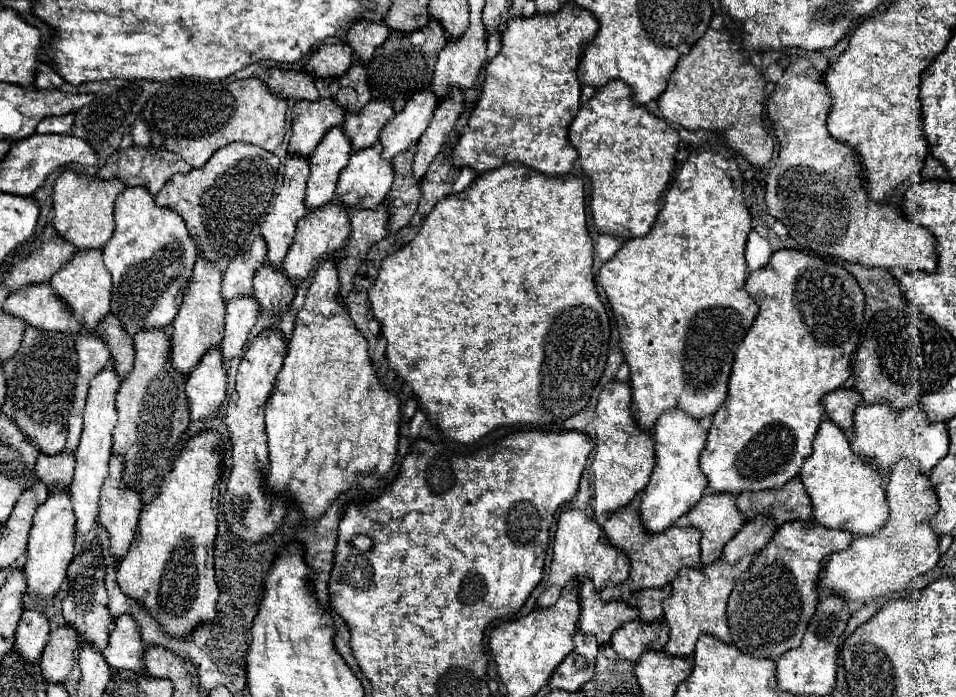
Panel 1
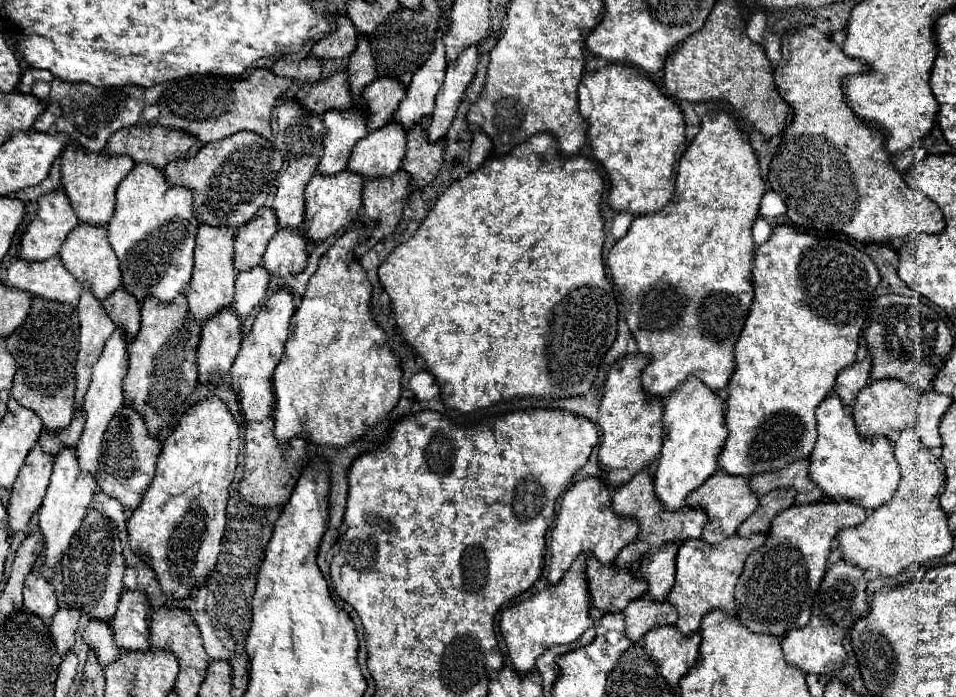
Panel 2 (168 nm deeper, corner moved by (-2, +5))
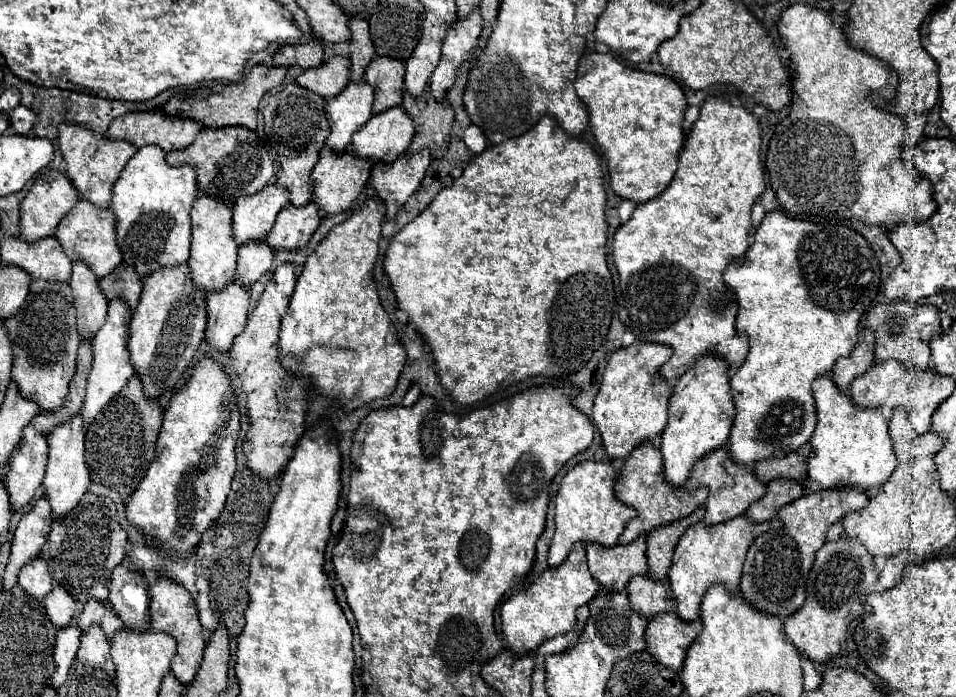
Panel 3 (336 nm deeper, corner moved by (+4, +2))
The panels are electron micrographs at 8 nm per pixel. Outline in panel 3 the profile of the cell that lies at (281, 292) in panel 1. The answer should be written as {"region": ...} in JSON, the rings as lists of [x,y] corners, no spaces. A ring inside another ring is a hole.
{"region":[[[314,202],[310,206],[294,208],[286,206],[274,222],[274,230],[268,234],[266,244],[272,250],[302,250],[306,248],[310,236],[320,224],[320,214]]]}

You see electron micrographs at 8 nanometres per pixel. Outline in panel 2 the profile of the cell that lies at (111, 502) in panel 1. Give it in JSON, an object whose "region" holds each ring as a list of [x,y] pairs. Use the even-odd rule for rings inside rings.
{"region":[[[122,407],[114,417],[112,423],[108,423],[108,431],[104,433],[102,443],[102,461],[100,471],[96,473],[98,487],[116,497],[122,505],[134,509],[140,505],[144,491],[152,483],[154,469],[156,469],[156,457],[160,455],[160,439],[148,435],[148,427],[144,427],[144,419],[132,411],[132,407]]]}

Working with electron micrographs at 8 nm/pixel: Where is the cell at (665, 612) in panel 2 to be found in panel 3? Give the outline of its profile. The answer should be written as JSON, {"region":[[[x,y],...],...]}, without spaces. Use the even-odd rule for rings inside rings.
{"region":[[[648,576],[630,580],[628,600],[630,608],[648,620],[664,612],[674,614],[674,600],[670,598],[670,586],[666,586],[664,582],[650,582]]]}

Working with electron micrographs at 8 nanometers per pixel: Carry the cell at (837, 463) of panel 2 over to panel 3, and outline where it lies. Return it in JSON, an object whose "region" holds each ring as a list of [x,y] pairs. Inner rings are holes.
{"region":[[[822,376],[812,384],[814,400],[816,400],[816,430],[810,440],[812,444],[812,456],[808,460],[808,476],[814,480],[822,490],[832,488],[860,488],[866,494],[874,494],[894,472],[896,468],[896,456],[892,454],[892,442],[888,434],[888,422],[884,420],[880,410],[858,410],[848,394],[838,392],[834,382],[830,382],[830,376]]]}

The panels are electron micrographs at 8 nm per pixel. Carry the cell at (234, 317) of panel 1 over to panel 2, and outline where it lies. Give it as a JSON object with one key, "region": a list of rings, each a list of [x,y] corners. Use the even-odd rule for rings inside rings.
{"region":[[[256,265],[248,271],[240,271],[236,279],[236,295],[234,295],[234,311],[246,319],[246,315],[256,307],[256,303],[266,299],[270,275],[262,265]]]}

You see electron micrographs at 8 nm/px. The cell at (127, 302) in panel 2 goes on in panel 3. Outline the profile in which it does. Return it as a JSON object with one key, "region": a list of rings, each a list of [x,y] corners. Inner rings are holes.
{"region":[[[120,264],[112,274],[102,278],[102,282],[98,284],[108,300],[122,298],[130,306],[130,310],[136,310],[134,306],[138,306],[138,298],[142,292],[142,280],[138,278],[138,274],[134,274],[132,266]]]}

